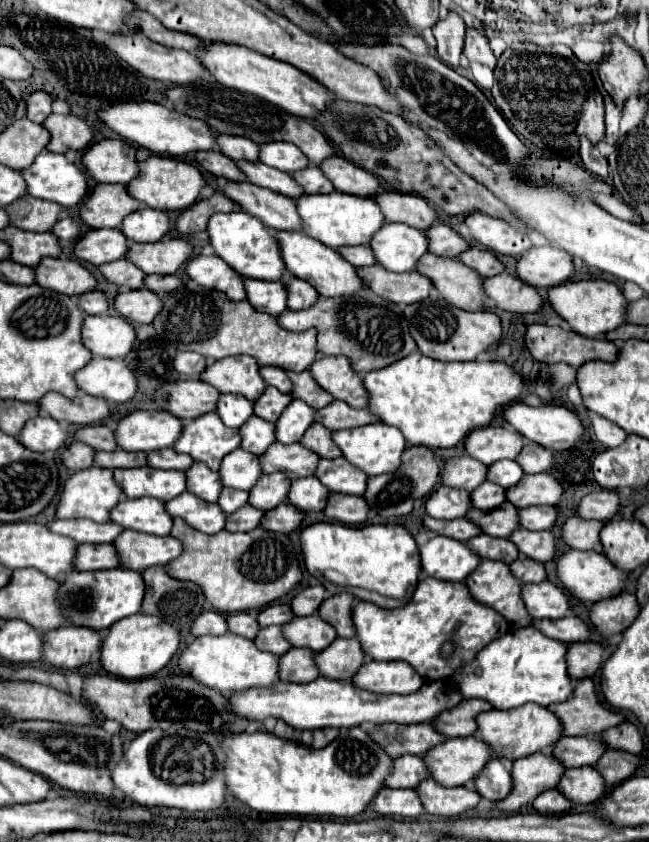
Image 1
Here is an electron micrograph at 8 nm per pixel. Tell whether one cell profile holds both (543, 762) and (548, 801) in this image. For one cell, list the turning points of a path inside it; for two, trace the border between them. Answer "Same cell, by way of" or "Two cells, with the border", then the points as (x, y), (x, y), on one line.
Two cells, with the border (532, 805), (537, 796), (540, 796), (543, 792), (548, 792), (549, 790), (556, 789)

